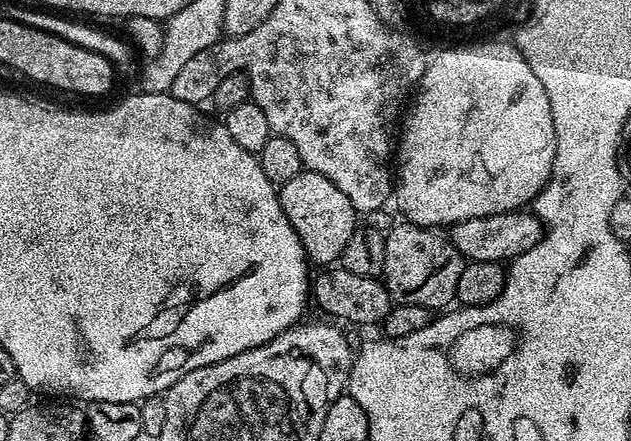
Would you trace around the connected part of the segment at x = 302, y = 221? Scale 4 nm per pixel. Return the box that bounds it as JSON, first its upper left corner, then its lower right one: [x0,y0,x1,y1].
[279,169,359,263]

